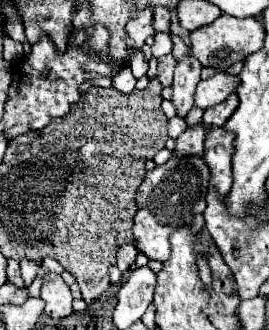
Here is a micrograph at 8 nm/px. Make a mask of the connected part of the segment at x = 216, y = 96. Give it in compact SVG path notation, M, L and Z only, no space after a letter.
M217 71L211 79L201 81L195 91L195 105L209 109L221 101L225 101L239 87L239 77L227 75L225 71Z

